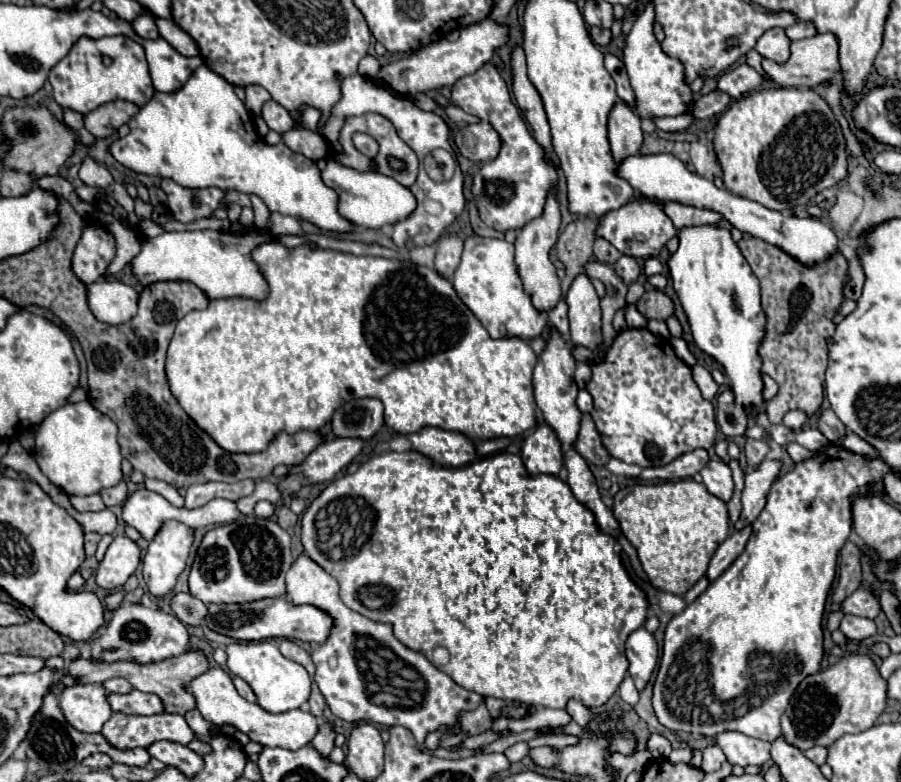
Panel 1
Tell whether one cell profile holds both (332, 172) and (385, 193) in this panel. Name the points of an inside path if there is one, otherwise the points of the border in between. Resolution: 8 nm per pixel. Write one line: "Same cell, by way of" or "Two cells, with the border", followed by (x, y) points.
Same cell, by way of (360, 181)

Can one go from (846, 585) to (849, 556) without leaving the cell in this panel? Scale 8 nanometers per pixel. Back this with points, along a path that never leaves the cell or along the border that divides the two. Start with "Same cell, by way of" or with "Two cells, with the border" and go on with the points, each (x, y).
Same cell, by way of (850, 571)

